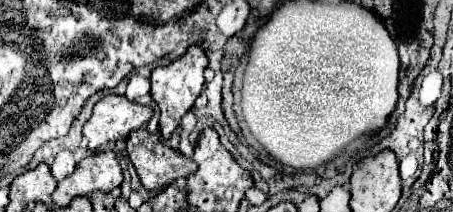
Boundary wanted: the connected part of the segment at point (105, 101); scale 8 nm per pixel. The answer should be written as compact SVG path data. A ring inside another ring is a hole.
M110 94L94 104L92 116L88 118L82 134L88 138L88 148L94 152L108 140L128 138L130 132L140 130L152 118L148 106L130 102L126 96Z

